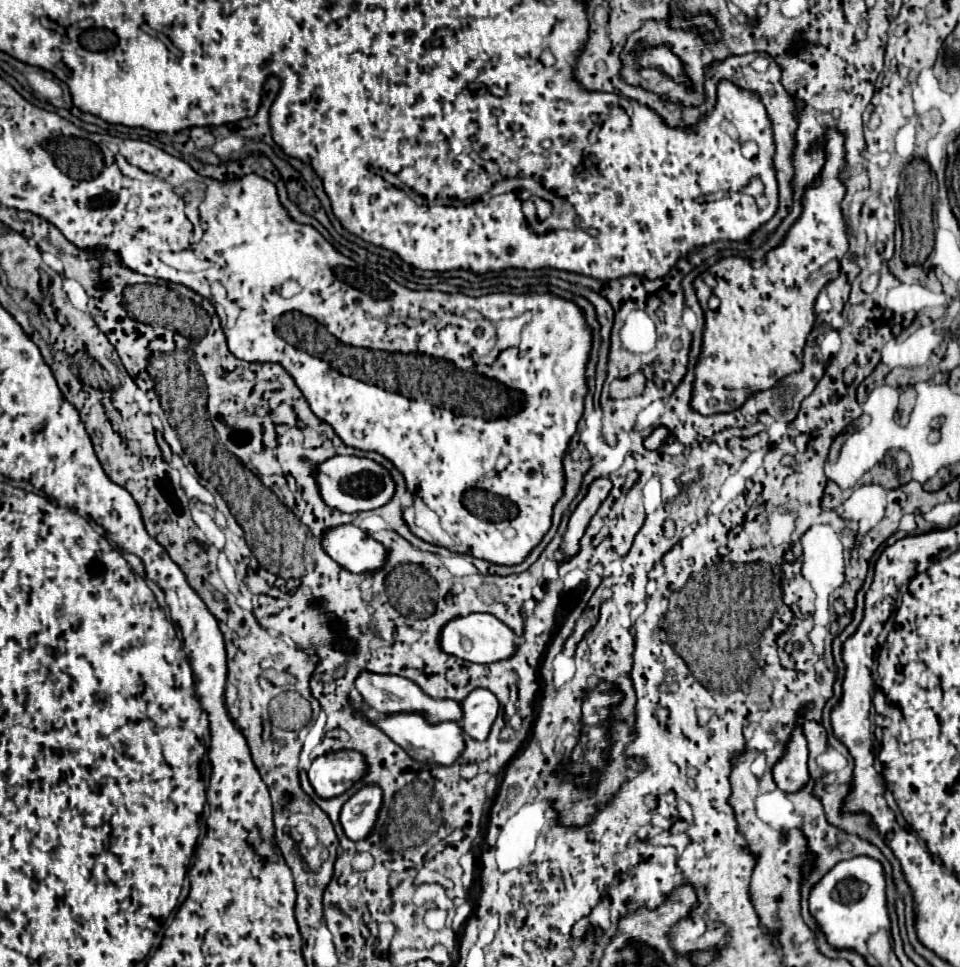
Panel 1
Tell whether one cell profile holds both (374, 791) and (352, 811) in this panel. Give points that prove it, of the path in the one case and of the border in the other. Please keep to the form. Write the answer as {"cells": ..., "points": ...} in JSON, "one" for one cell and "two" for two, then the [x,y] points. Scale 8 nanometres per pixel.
{"cells":"one","points":[[352,804]]}

